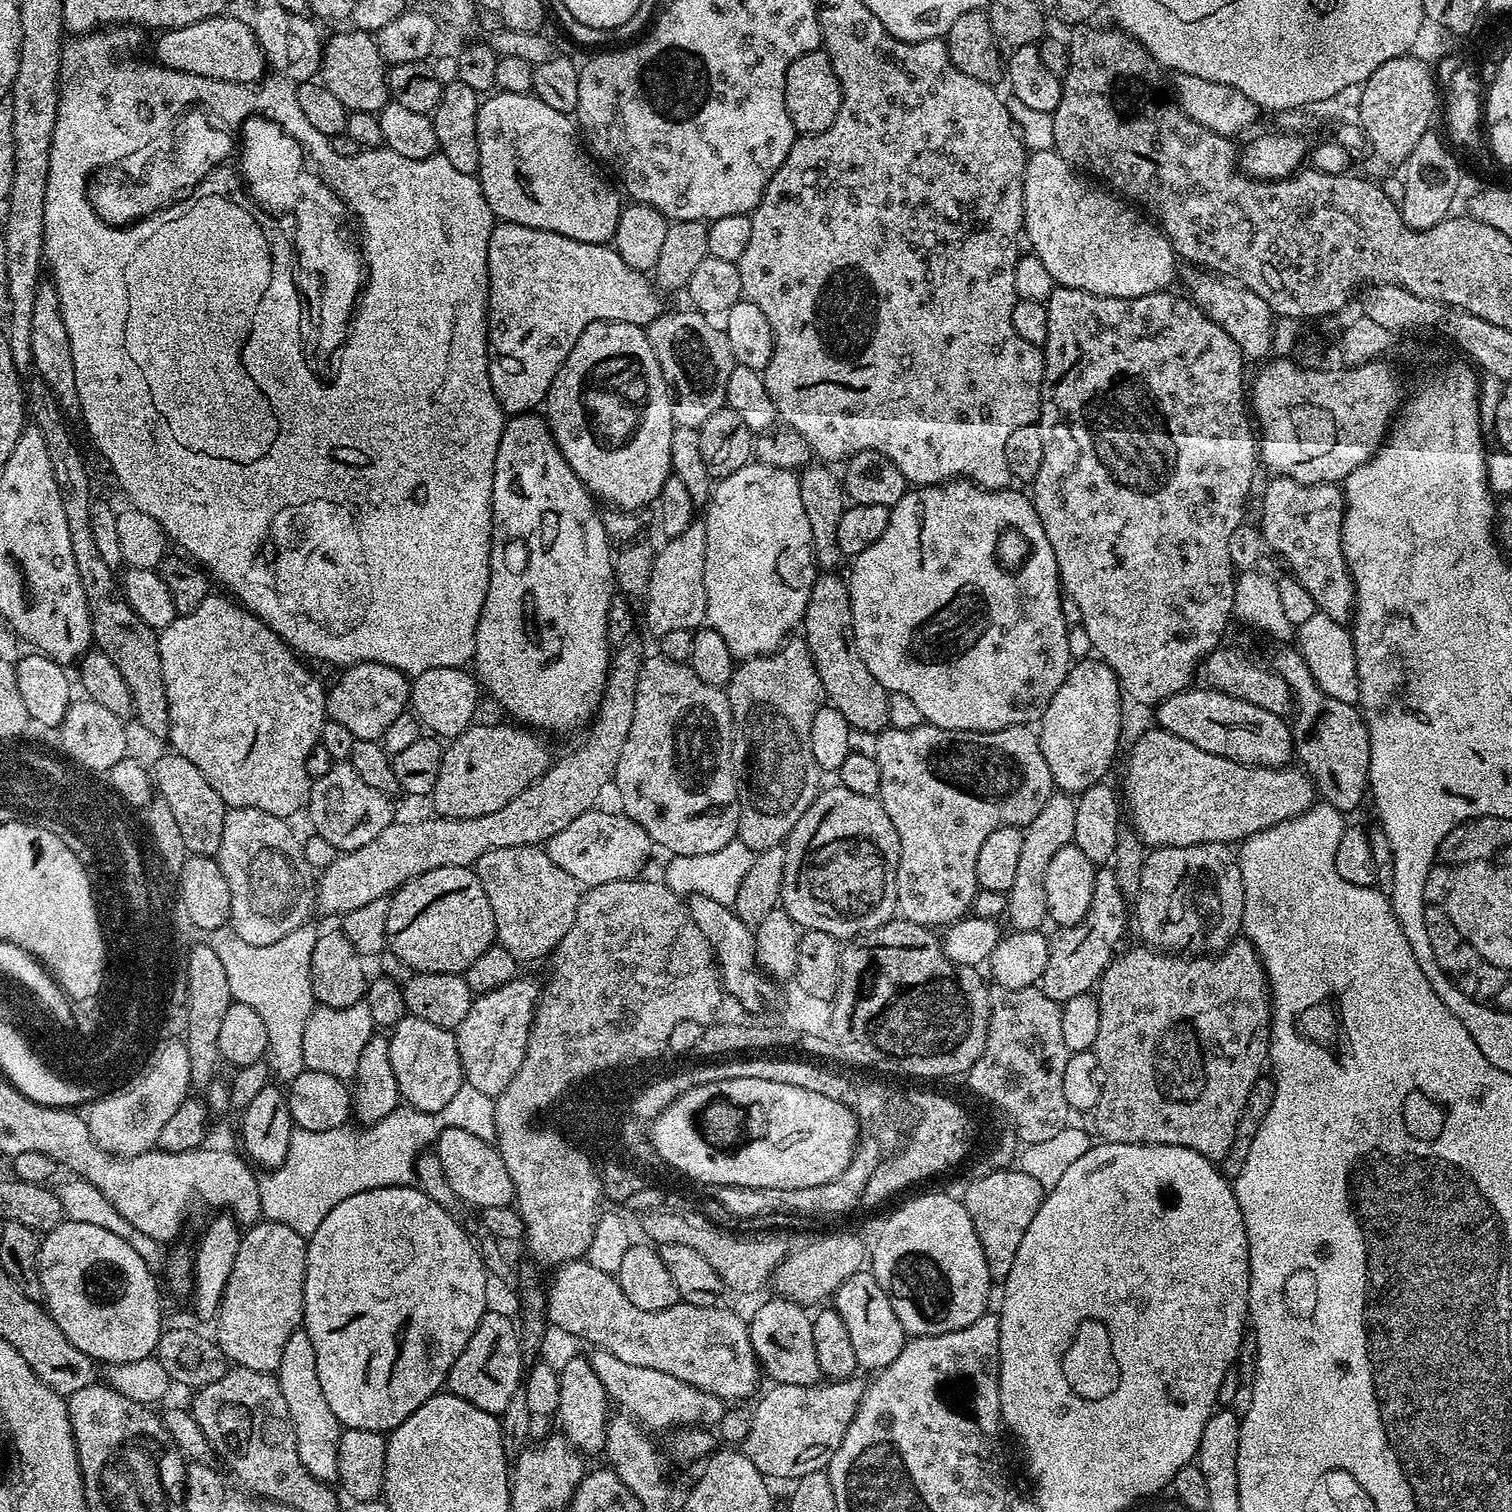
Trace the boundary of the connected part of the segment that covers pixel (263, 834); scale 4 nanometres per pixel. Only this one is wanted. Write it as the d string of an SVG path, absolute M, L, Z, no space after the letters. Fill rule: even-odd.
M228 808L224 813L222 842L215 859L220 861L222 874L226 874L226 886L230 886L230 925L238 938L253 946L269 946L285 938L295 928L302 927L309 919L308 904L304 895L308 892L310 869L301 841L296 841L292 828L283 816L266 814L253 808Z

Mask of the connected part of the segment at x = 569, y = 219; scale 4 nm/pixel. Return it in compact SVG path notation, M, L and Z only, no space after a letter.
M497 91L489 95L478 110L478 179L497 221L550 230L578 242L609 243L615 237L618 226L622 207L621 193L615 183L612 185L600 173L601 165L593 159L589 149L580 148L579 139L581 137L573 117L567 112L554 110L554 106L548 106L535 94Z

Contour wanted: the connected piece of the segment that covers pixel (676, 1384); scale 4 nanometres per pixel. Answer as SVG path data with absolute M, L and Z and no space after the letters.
M593 1347L591 1351L590 1361L594 1373L598 1374L599 1381L605 1387L605 1394L609 1401L613 1405L621 1404L619 1407L639 1421L645 1429L672 1428L675 1424L684 1424L680 1426L716 1426L724 1414L725 1401L674 1378L672 1374L662 1374L662 1370L650 1370L650 1366L630 1366L630 1362L622 1362L622 1358L614 1358L614 1354L603 1352L601 1348Z

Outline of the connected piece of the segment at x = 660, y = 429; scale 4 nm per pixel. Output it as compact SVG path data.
M607 320L606 322L594 322L590 326L586 326L586 330L582 330L578 342L574 342L574 350L570 350L566 362L562 362L562 366L550 386L548 396L544 399L542 412L560 452L566 458L566 462L570 462L570 470L574 470L574 474L588 487L593 497L599 498L601 501L604 499L606 502L604 504L611 506L613 509L625 510L641 510L640 508L646 507L651 500L652 503L659 501L660 491L666 482L666 478L673 475L672 459L670 458L670 442L672 441L674 427L672 422L672 397L668 384L664 381L662 366L658 362L656 352L650 346L647 331L641 325Z

